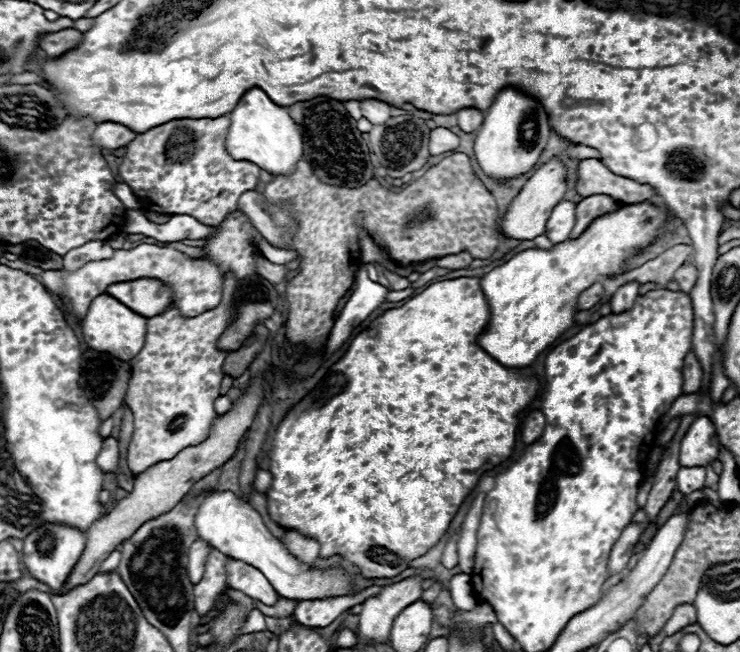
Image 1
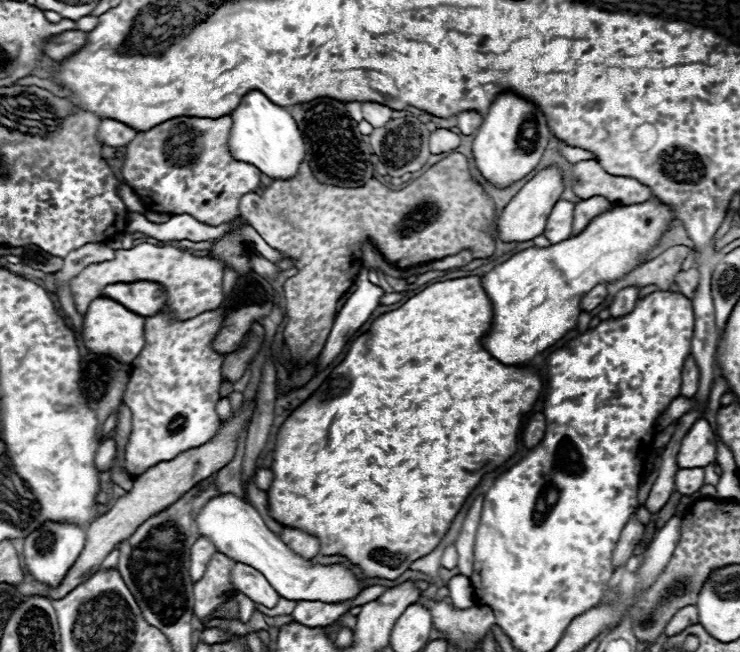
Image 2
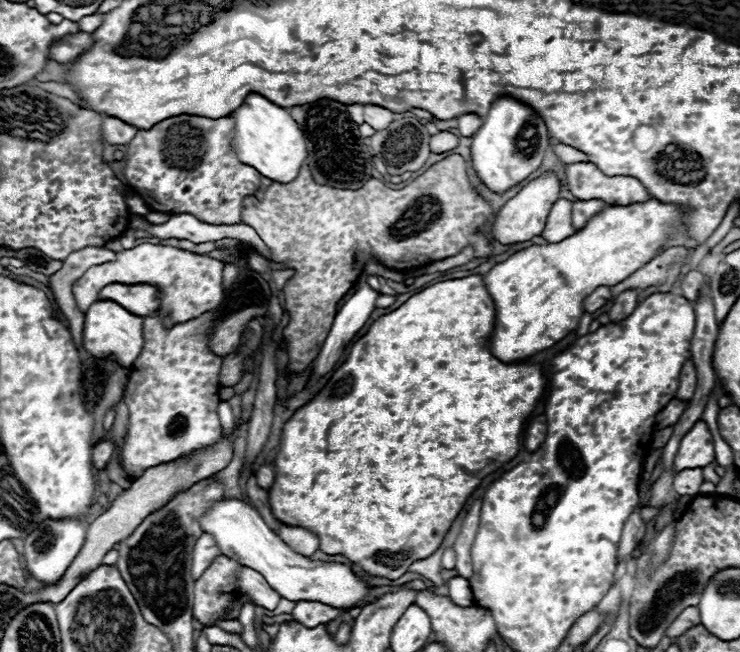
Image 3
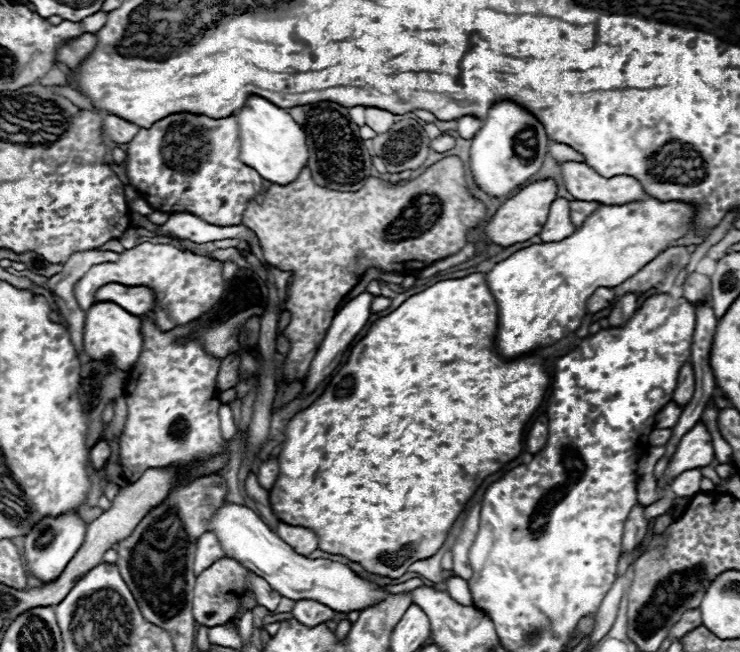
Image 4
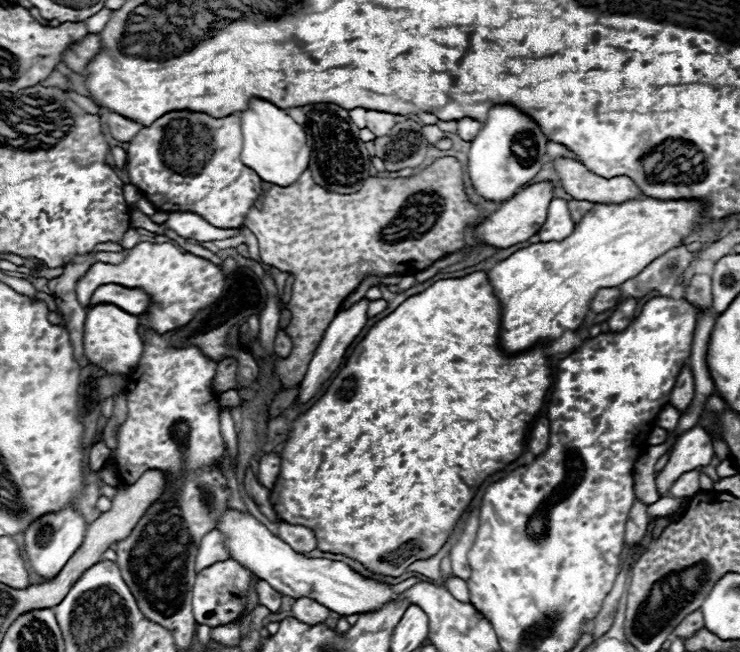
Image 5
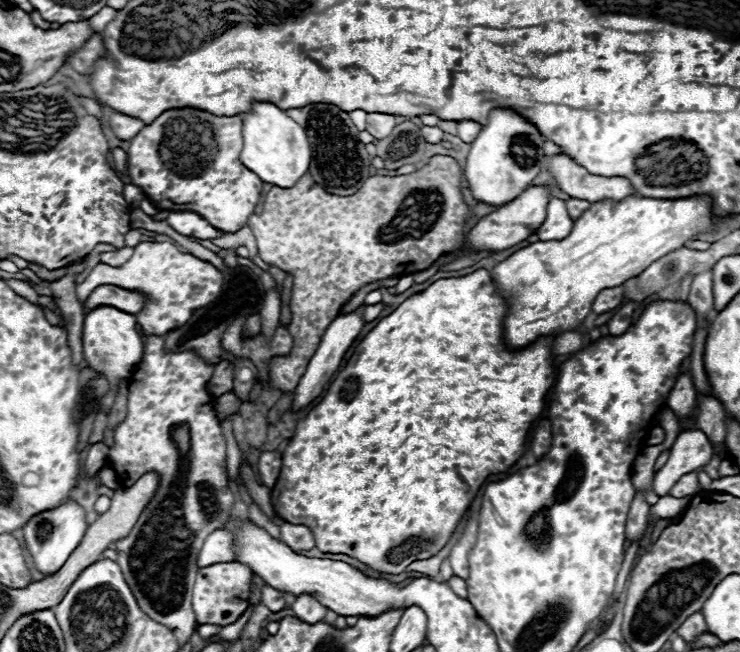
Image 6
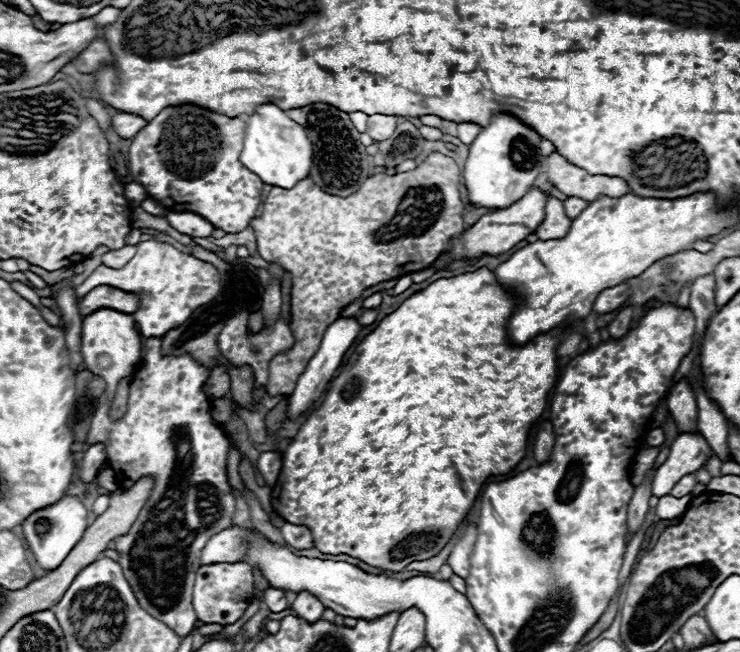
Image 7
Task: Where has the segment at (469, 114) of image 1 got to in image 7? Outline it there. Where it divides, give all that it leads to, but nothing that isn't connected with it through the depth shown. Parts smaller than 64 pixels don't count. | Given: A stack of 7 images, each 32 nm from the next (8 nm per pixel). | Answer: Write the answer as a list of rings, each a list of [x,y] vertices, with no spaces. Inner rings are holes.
[[[460,122],[458,124],[458,138],[464,142],[464,144],[472,144],[474,138],[480,134],[480,126],[478,124],[470,124],[470,122]]]

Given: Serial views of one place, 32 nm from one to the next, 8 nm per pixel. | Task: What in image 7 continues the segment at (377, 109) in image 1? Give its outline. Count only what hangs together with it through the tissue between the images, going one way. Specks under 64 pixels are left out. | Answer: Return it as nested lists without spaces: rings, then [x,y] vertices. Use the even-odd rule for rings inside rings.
[[[372,114],[372,116],[368,116],[368,130],[366,130],[366,134],[368,134],[374,142],[388,140],[388,138],[394,134],[396,126],[398,126],[396,120],[398,120],[396,116]]]

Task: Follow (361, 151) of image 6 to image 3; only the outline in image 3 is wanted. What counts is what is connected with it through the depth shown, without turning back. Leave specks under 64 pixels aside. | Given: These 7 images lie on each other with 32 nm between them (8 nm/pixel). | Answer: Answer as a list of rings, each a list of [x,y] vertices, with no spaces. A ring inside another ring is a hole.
[[[318,100],[312,104],[292,106],[288,108],[288,112],[304,130],[308,142],[306,164],[310,166],[312,176],[318,184],[340,190],[358,190],[360,186],[364,186],[364,182],[368,182],[374,170],[372,156],[368,146],[364,144],[364,138],[358,132],[358,124],[350,120],[344,104],[334,100]]]

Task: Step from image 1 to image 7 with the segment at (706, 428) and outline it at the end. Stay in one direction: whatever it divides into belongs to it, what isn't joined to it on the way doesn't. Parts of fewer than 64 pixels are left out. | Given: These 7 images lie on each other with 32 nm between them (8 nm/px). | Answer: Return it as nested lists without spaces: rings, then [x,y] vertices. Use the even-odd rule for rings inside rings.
[[[680,434],[672,446],[666,462],[656,470],[652,482],[652,494],[662,498],[670,494],[672,486],[686,474],[694,474],[712,454],[702,434]]]

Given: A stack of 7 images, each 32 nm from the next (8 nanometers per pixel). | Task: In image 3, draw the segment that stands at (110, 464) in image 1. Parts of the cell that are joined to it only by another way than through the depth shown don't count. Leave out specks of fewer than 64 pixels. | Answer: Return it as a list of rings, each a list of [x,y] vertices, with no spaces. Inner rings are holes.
[[[110,440],[98,442],[94,446],[94,452],[92,452],[92,464],[94,464],[94,468],[104,470],[106,464],[108,464],[108,460],[110,460],[110,456],[112,456],[112,452],[114,452],[114,446],[112,446]]]

